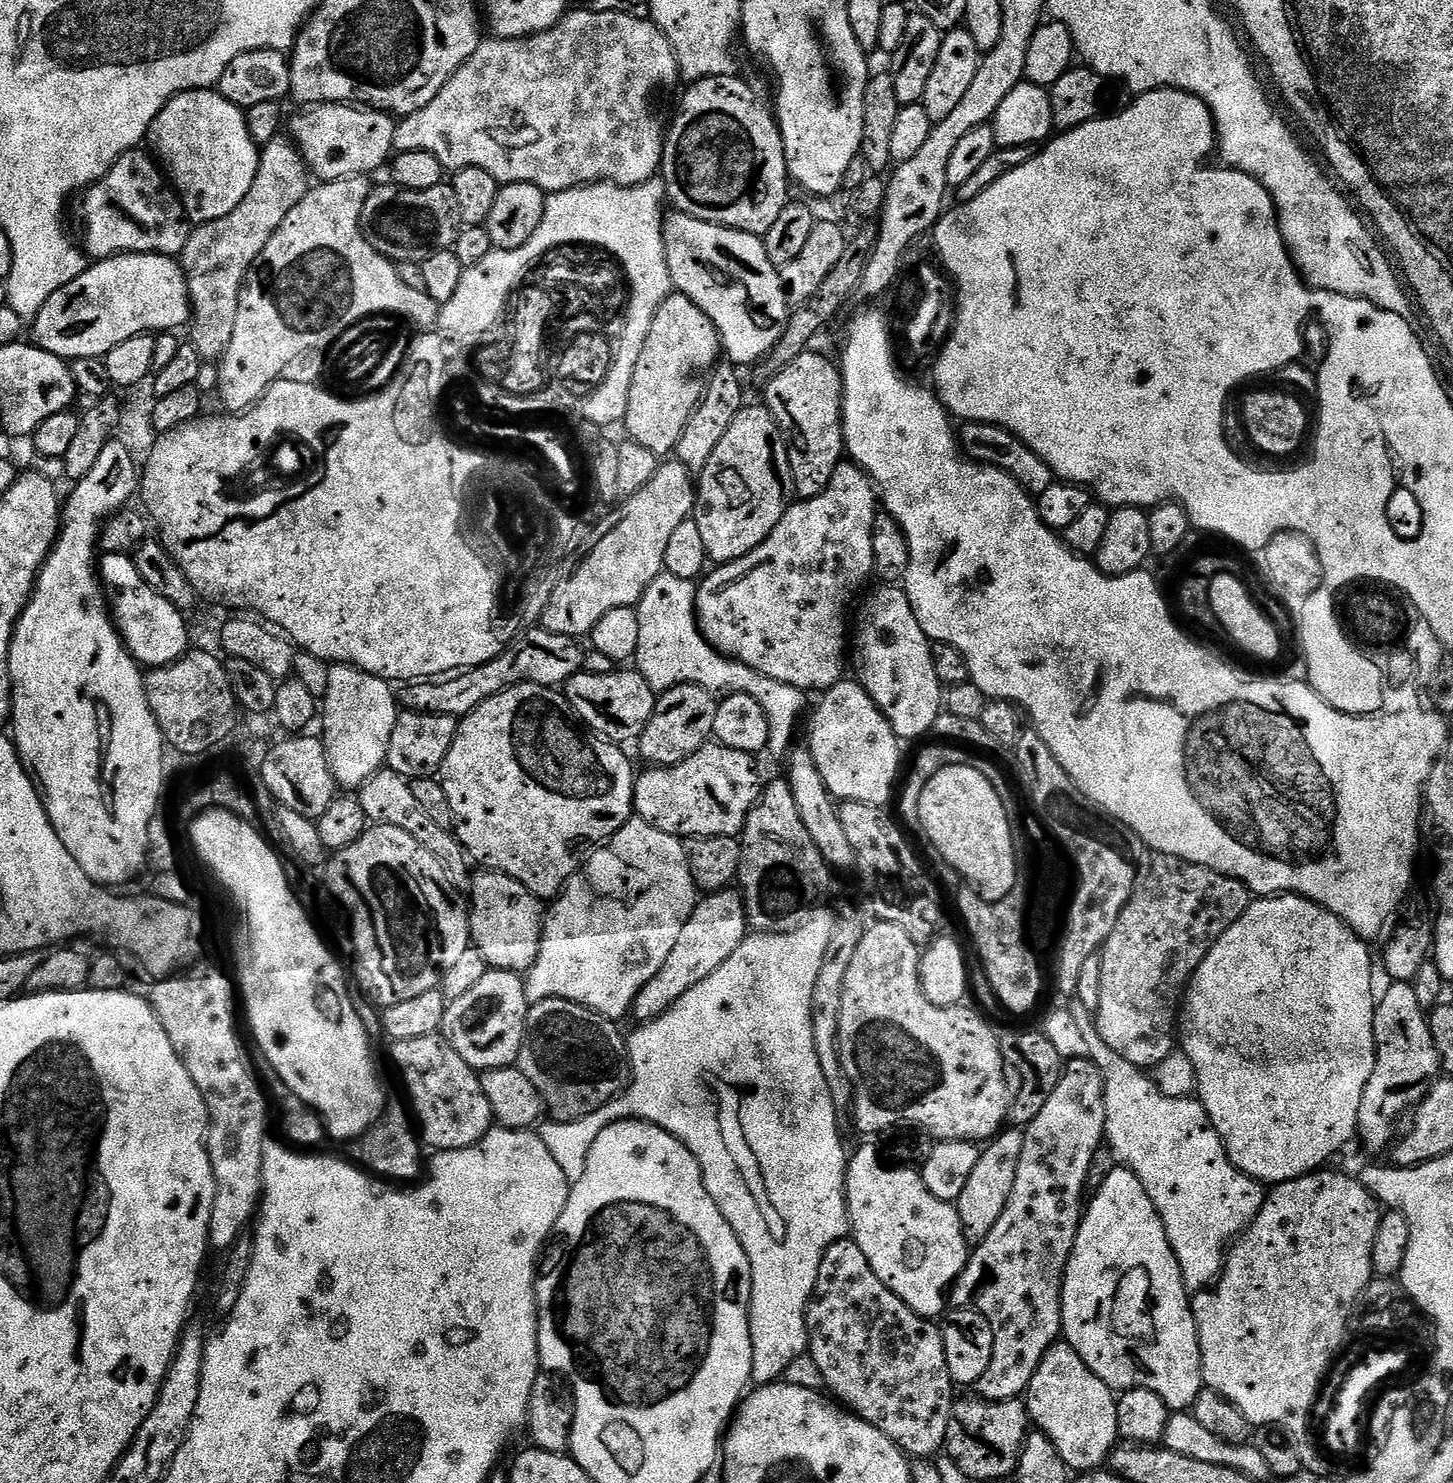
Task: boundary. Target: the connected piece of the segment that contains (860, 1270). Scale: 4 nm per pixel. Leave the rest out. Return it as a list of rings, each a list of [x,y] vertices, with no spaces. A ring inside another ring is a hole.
[[[845,1238],[828,1247],[820,1267],[820,1278],[823,1281],[822,1291],[808,1310],[808,1347],[824,1374],[827,1387],[836,1391],[835,1399],[889,1436],[909,1457],[932,1456],[941,1451],[954,1403],[954,1385],[946,1362],[941,1325],[929,1317],[919,1316],[906,1306],[906,1302],[902,1302],[902,1298],[898,1298],[898,1294],[890,1291],[882,1278],[874,1274],[866,1254],[862,1254],[855,1239]]]

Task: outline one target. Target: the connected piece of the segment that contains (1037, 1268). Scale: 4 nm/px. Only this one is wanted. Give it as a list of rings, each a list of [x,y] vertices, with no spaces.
[[[1091,1059],[1068,1060],[1063,1065],[1058,1086],[1054,1086],[1054,1094],[1046,1098],[1046,1106],[1038,1110],[1038,1114],[1023,1129],[1024,1145],[1022,1146],[1022,1158],[1018,1164],[1018,1174],[1014,1180],[1014,1190],[1010,1190],[1010,1198],[1006,1202],[1006,1210],[1002,1210],[1002,1218],[994,1224],[994,1230],[982,1241],[975,1245],[974,1251],[969,1255],[968,1265],[962,1270],[962,1274],[956,1279],[954,1285],[954,1304],[956,1308],[975,1308],[990,1322],[994,1330],[994,1358],[986,1370],[986,1374],[974,1386],[974,1392],[981,1400],[1015,1400],[1027,1393],[1030,1382],[1036,1376],[1040,1364],[1048,1349],[1061,1339],[1064,1323],[1062,1322],[1062,1294],[1064,1293],[1064,1275],[1068,1259],[1072,1257],[1074,1242],[1078,1238],[1080,1221],[1086,1211],[1086,1192],[1084,1187],[1092,1176],[1092,1163],[1100,1152],[1100,1144],[1105,1143],[1106,1137],[1106,1102],[1104,1101],[1104,1074],[1099,1067],[1091,1064]]]

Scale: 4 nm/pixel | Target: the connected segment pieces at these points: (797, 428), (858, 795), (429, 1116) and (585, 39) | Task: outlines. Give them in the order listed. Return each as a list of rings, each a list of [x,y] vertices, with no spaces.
[[[815,350],[803,352],[782,374],[763,385],[769,412],[788,441],[788,459],[792,462],[791,487],[800,500],[809,500],[830,482],[834,470],[845,459],[844,446],[844,377],[837,361],[819,356]]]
[[[841,678],[819,700],[816,721],[812,724],[810,751],[833,801],[888,806],[896,788],[896,779],[900,776],[900,737],[874,698],[870,698],[855,679]]]
[[[443,1035],[397,1040],[391,1047],[392,1060],[404,1079],[404,1088],[412,1099],[411,1111],[418,1121],[423,1143],[429,1149],[466,1150],[487,1138],[494,1127],[494,1117],[490,1101],[482,1090],[481,1073],[471,1068]]]
[[[584,6],[581,12],[575,10],[565,12],[564,17],[545,32],[523,36],[520,40],[491,39],[485,39],[476,49],[476,53],[449,78],[447,90],[435,96],[425,108],[415,113],[413,120],[416,121],[413,124],[408,118],[401,119],[397,123],[394,134],[397,149],[404,150],[411,145],[413,148],[420,148],[423,152],[432,152],[434,158],[442,162],[445,170],[481,168],[494,174],[494,178],[500,181],[501,185],[533,184],[541,188],[545,194],[565,192],[571,188],[601,182],[611,182],[621,186],[645,184],[661,171],[664,163],[666,128],[665,125],[660,125],[659,118],[652,113],[652,95],[660,87],[668,88],[678,80],[680,67],[666,34],[662,34],[662,30],[657,24],[652,23],[651,19],[630,18],[630,14],[617,12],[593,12],[591,7]]]

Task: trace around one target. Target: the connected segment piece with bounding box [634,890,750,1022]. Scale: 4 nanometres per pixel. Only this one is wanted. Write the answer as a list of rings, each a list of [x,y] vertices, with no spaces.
[[[725,890],[705,895],[697,903],[695,910],[692,911],[692,917],[682,928],[678,946],[674,946],[662,970],[658,970],[656,977],[646,982],[644,989],[637,994],[634,1005],[634,1016],[636,1012],[637,1021],[656,1020],[667,1008],[672,1008],[674,1002],[682,998],[682,994],[694,990],[698,982],[710,978],[710,974],[714,974],[714,970],[718,970],[722,962],[726,962],[726,958],[730,958],[730,954],[738,950],[738,946],[742,946],[745,936],[750,932],[748,920],[744,917],[746,900],[739,891],[736,891],[737,893],[732,891]]]

